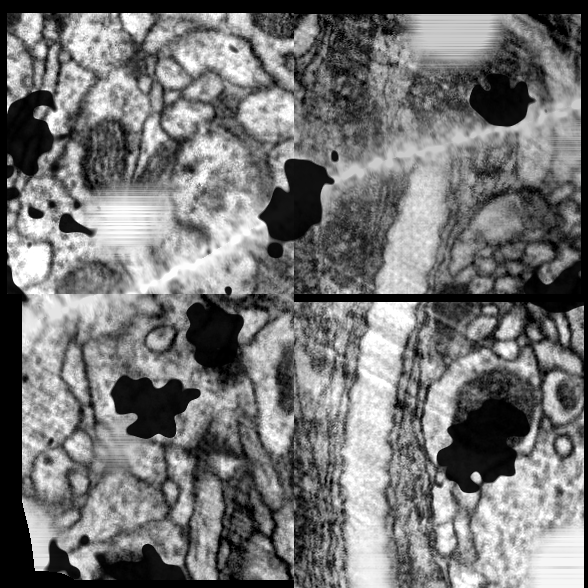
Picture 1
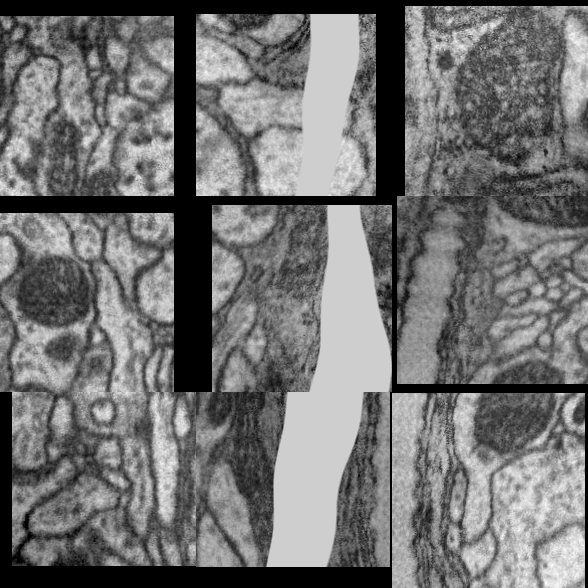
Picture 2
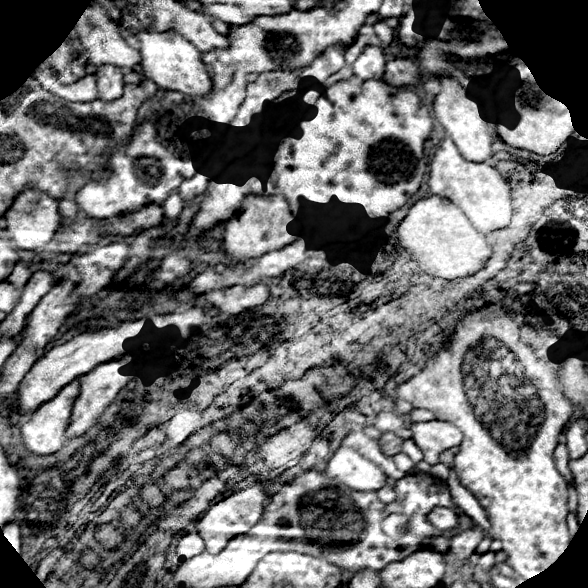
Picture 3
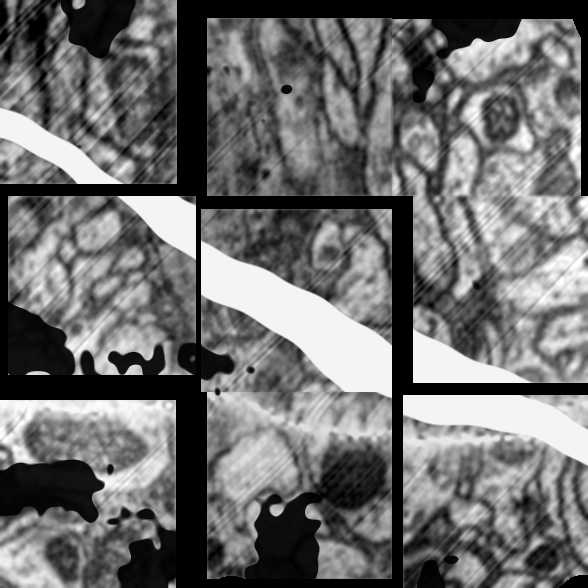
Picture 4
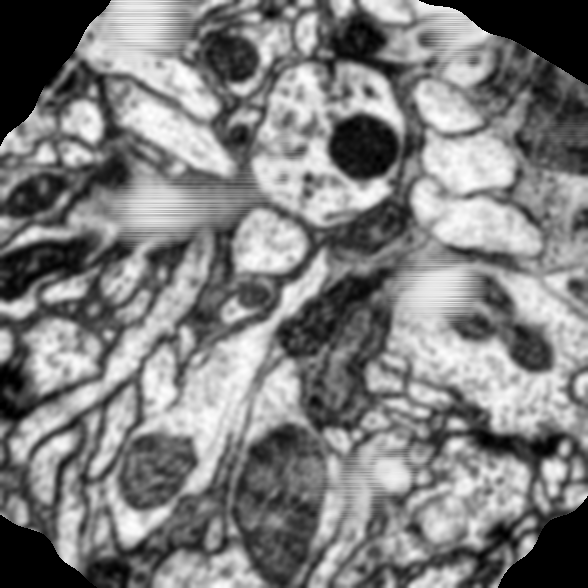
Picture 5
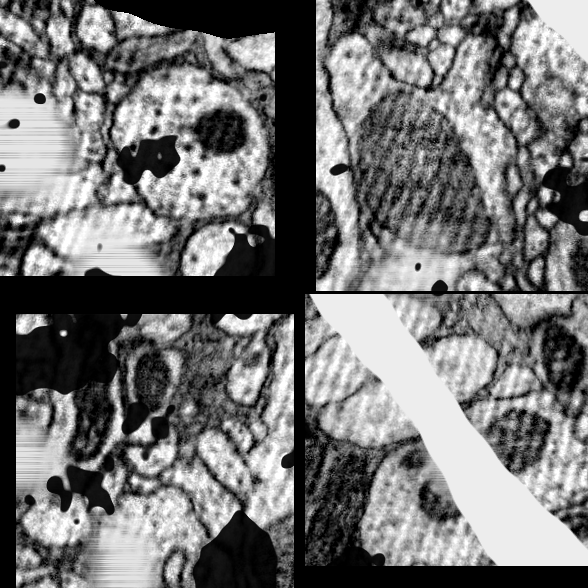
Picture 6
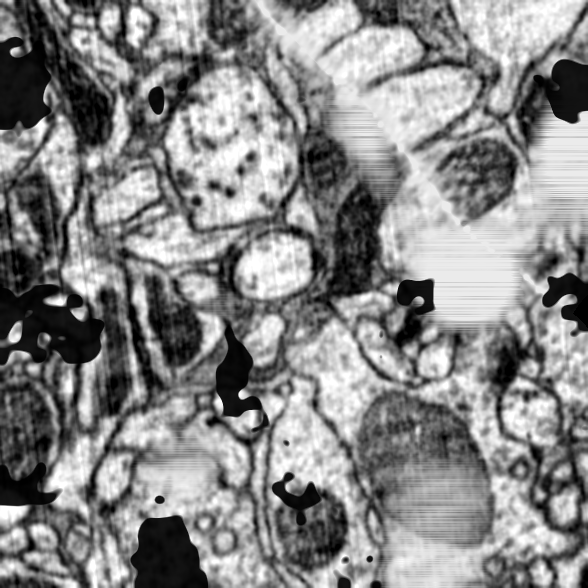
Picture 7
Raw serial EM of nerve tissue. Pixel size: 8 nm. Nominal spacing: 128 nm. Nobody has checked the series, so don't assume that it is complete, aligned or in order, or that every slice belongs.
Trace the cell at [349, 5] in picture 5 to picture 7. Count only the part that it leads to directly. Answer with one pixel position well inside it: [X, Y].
[139, 23]

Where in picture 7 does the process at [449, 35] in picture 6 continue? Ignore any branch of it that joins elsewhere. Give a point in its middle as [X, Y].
[432, 332]

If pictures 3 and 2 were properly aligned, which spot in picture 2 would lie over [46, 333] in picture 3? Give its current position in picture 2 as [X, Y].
[163, 487]

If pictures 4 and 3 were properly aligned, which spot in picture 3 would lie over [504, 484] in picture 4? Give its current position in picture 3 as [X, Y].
[328, 35]

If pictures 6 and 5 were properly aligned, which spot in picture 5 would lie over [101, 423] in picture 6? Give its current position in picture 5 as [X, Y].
[96, 249]

